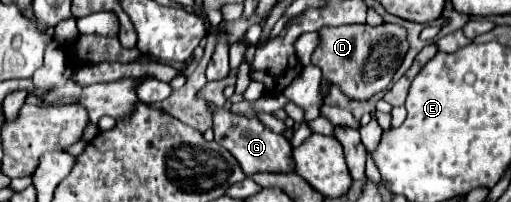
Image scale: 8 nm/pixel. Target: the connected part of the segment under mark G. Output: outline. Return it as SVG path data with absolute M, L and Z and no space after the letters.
M212 105L212 111L214 111L214 125L212 125L214 141L224 145L240 161L240 165L248 177L252 173L260 173L260 171L268 171L268 173L292 173L294 171L292 145L288 143L288 139L272 133L268 127L264 127L256 119L232 115L224 107Z

